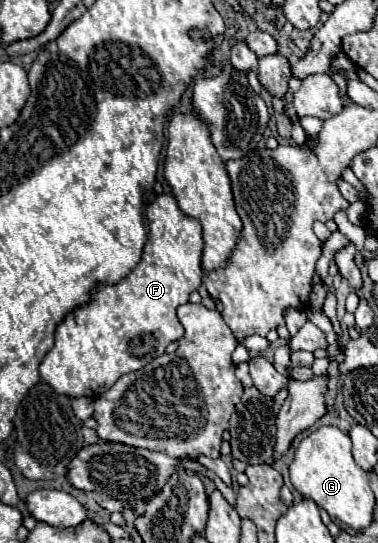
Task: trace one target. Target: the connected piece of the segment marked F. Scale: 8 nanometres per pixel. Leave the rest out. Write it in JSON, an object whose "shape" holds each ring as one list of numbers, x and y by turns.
{"shape":[[160,194,147,208,148,242,136,268,114,286,98,286,92,300,86,306,72,310,56,328,56,342,38,366,40,378,54,388,56,394,68,398,78,396,100,396,106,392,124,372,144,368,152,358,164,354,166,346,184,336,184,328,176,318,176,308,188,302,190,292,200,288,202,282,202,226,198,220,188,218,180,212,172,194]]}

